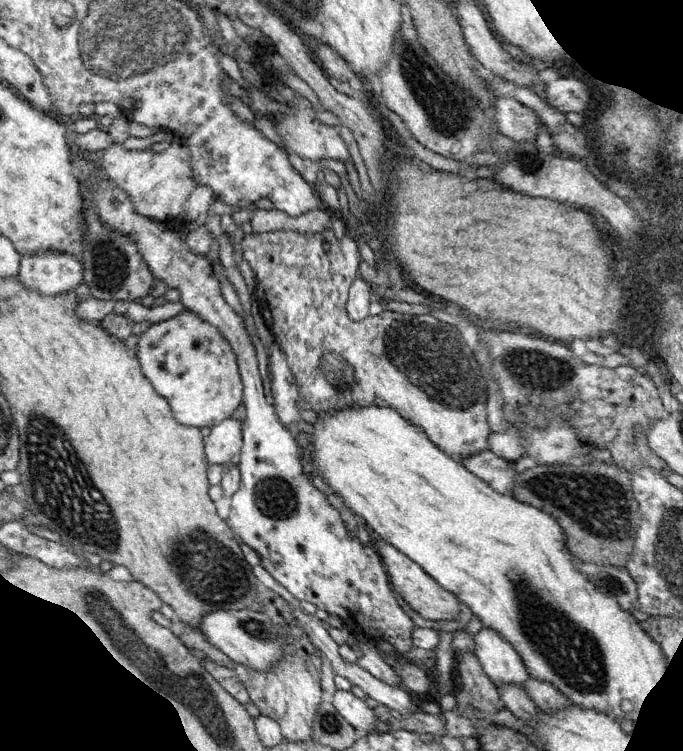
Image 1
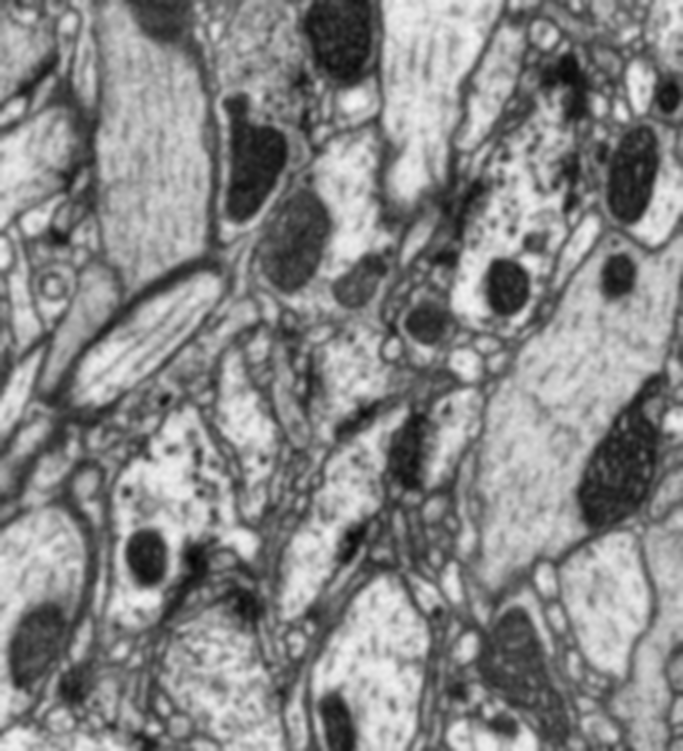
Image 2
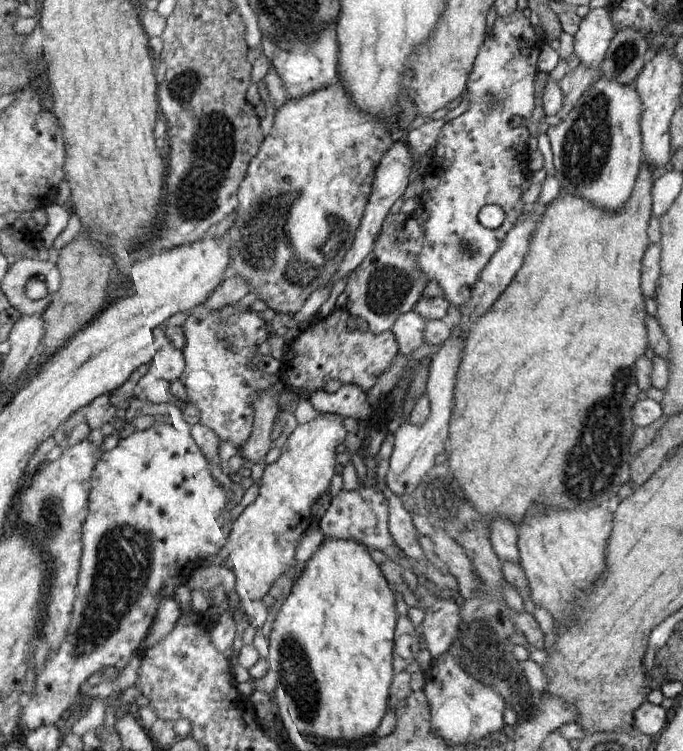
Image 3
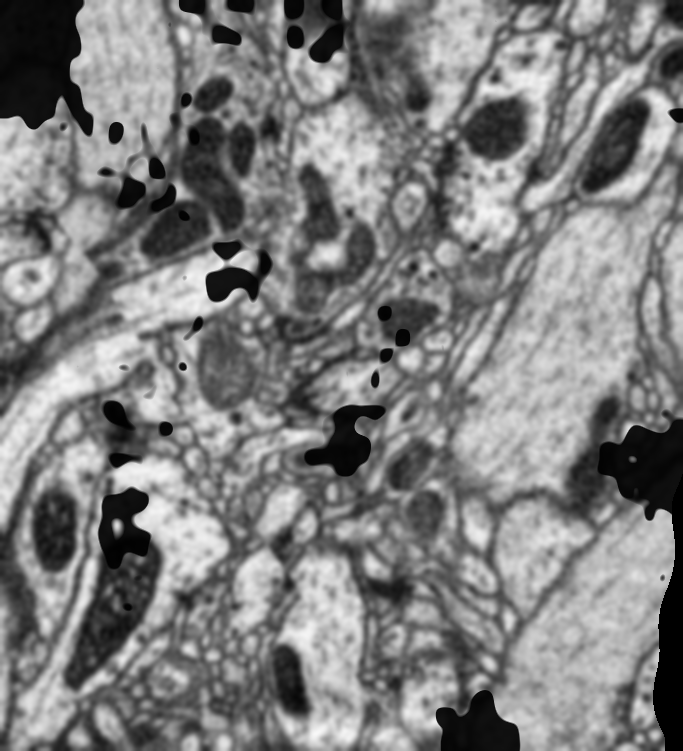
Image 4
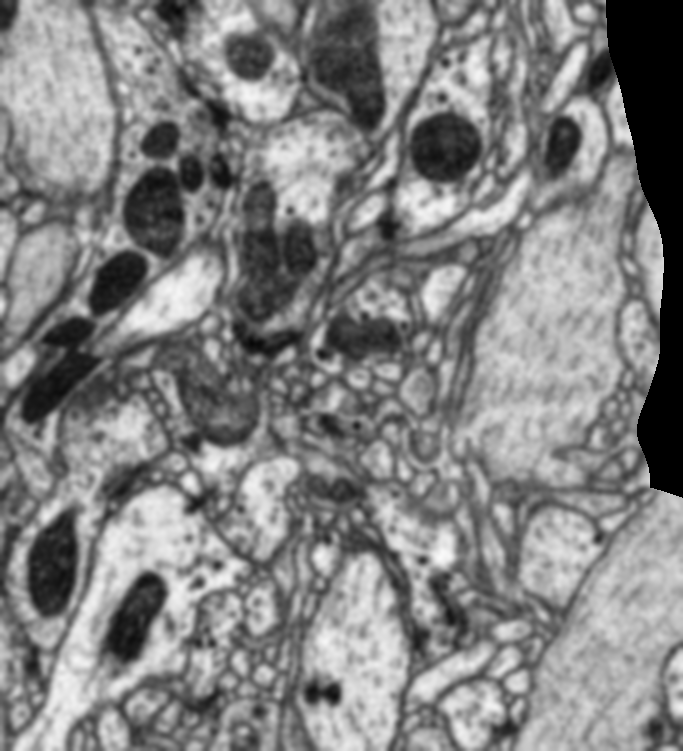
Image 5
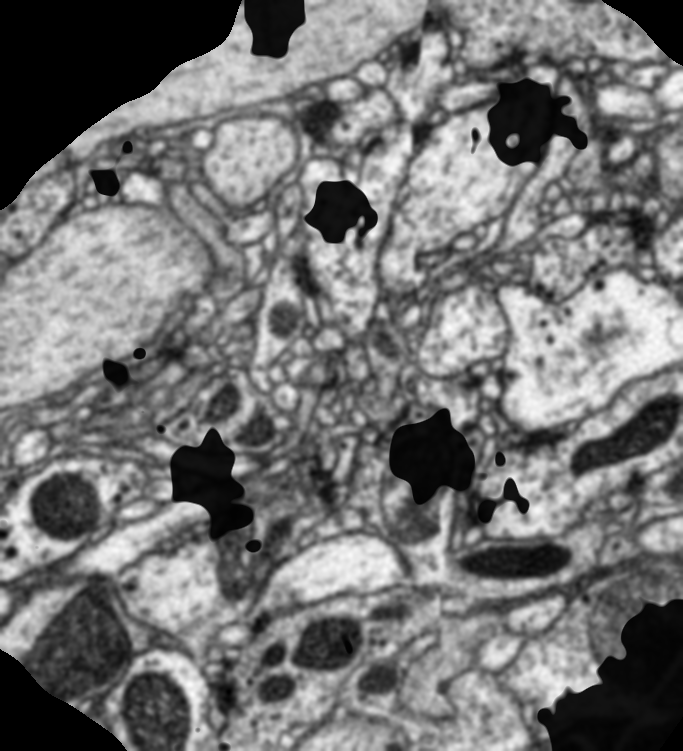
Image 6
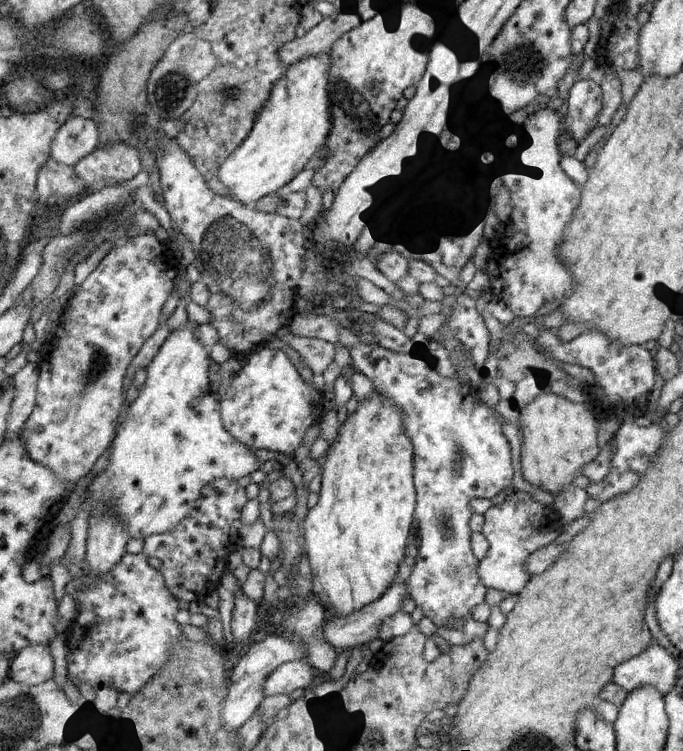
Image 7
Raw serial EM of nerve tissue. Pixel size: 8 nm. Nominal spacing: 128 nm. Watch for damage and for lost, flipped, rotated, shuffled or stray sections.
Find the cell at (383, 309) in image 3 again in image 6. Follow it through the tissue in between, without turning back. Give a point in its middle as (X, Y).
(228, 412)

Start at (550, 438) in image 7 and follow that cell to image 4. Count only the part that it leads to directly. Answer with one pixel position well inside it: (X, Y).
(538, 539)

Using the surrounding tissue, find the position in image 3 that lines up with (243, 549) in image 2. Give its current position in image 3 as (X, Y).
(216, 553)

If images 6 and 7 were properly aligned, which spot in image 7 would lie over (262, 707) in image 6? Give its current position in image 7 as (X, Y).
(247, 8)

